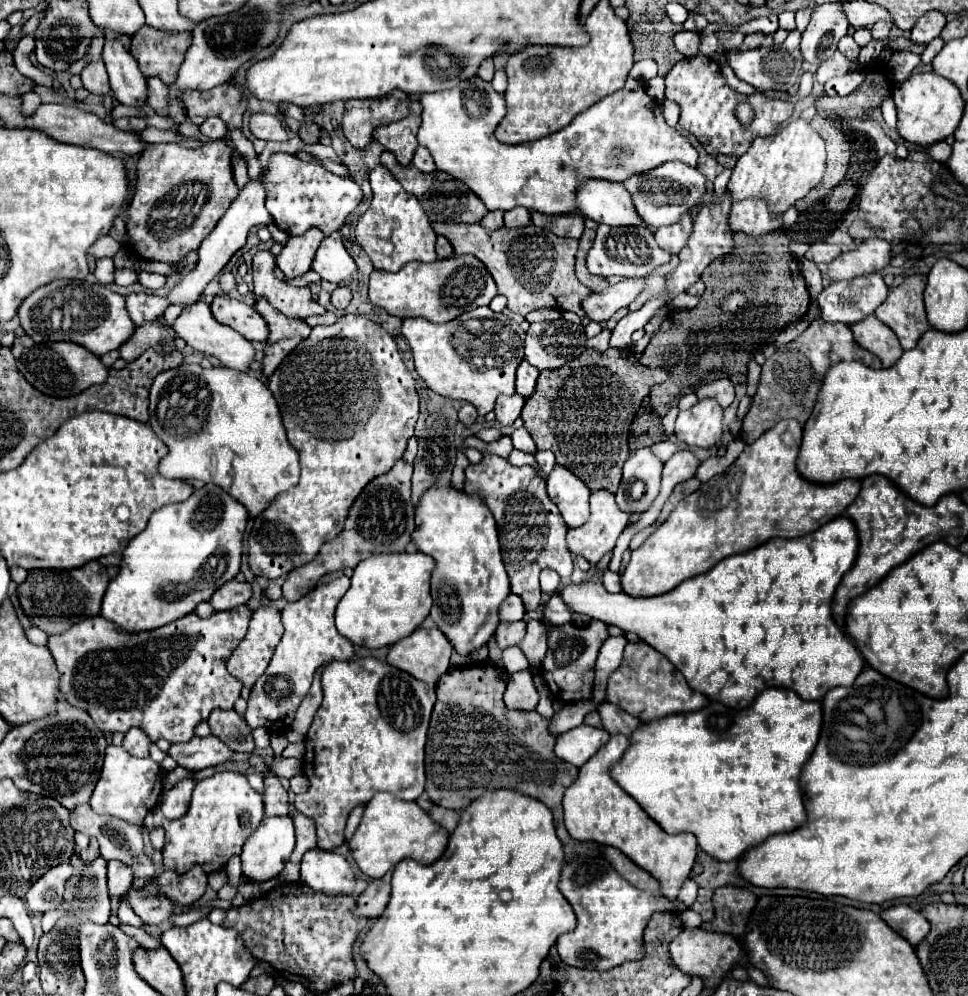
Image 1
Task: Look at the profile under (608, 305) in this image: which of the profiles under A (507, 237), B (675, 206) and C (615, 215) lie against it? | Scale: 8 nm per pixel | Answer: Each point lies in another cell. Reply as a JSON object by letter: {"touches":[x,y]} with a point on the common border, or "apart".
{"A":{"touches":[582,300]},"B":"apart","C":"apart"}

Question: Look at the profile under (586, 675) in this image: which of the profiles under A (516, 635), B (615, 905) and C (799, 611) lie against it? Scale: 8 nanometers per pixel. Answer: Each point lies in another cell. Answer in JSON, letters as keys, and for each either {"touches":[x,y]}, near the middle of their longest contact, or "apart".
{"A":"apart","B":"apart","C":{"touches":[601,621]}}

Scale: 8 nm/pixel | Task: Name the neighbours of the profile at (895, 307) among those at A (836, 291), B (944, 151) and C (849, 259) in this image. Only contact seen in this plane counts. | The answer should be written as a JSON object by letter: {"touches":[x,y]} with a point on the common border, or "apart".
{"A":{"touches":[882,302]},"B":"apart","C":"apart"}

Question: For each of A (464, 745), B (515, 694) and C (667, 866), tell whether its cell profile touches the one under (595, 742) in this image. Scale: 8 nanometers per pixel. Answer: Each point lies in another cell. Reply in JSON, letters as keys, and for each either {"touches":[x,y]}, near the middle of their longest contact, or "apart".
{"A":{"touches":[561,758]},"B":"apart","C":{"touches":[597,752]}}

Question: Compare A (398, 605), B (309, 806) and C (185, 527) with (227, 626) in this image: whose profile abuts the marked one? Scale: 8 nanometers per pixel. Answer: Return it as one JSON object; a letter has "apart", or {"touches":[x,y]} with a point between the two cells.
{"A":"apart","B":"apart","C":{"touches":[143,630]}}

